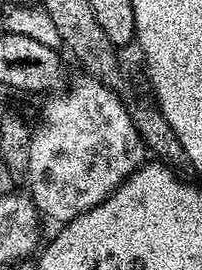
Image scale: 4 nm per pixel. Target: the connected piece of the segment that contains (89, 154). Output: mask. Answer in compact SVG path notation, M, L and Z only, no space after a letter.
M83 76L80 82L72 81L69 88L64 89L62 92L55 92L46 99L47 103L43 106L43 119L39 122L39 127L36 125L34 127L33 133L31 135L31 143L29 144L29 164L25 171L25 177L27 177L27 182L31 187L29 187L29 193L31 195L31 202L34 204L35 209L39 211L40 215L44 219L52 218L53 221L59 222L58 224L66 224L72 222L77 216L81 216L87 210L92 210L94 206L100 206L103 201L105 201L109 195L116 189L123 181L134 174L140 166L144 165L148 161L149 151L143 144L143 140L137 128L133 124L131 119L132 111L127 110L127 106L122 102L120 95L114 90L110 90L104 82L98 82L97 79L90 76Z

